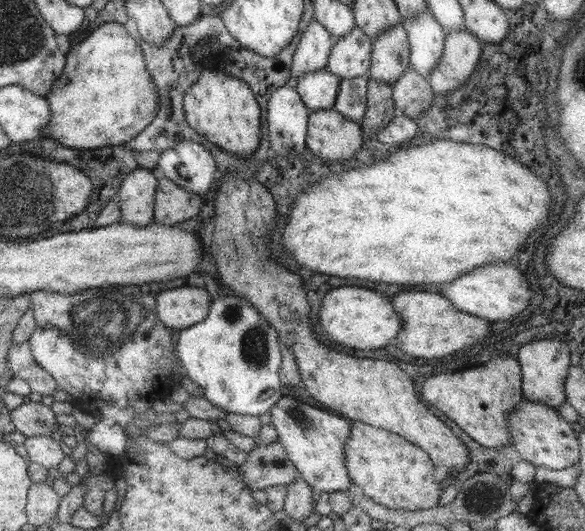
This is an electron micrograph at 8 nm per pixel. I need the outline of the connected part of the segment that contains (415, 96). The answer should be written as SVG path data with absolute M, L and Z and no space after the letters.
M412 68L406 69L393 85L393 99L396 113L414 120L420 119L424 110L434 101L434 93L427 77Z

